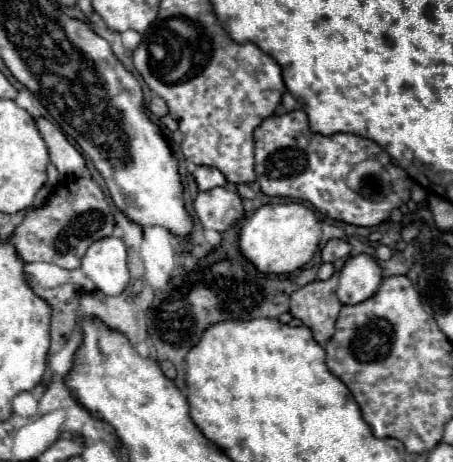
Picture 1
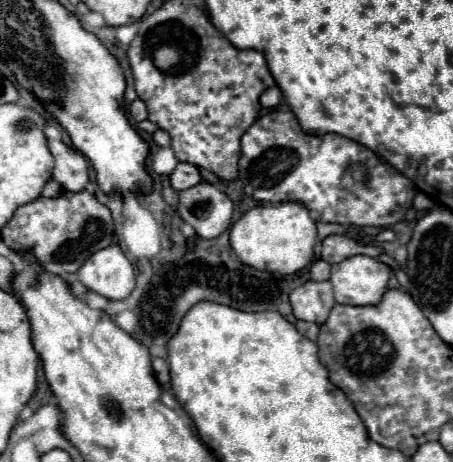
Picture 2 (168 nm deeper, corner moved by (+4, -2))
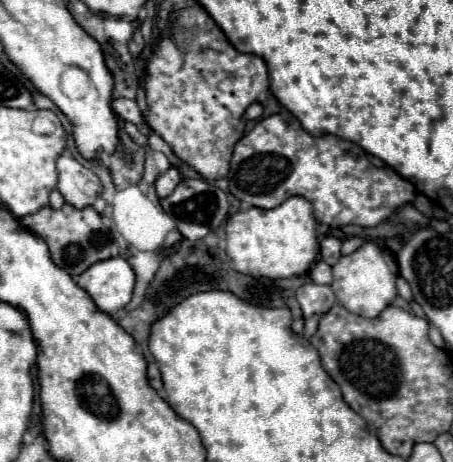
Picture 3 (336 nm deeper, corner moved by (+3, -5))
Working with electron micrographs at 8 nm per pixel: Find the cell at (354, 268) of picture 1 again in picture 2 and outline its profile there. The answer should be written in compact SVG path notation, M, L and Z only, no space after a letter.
M352 255L348 261L342 261L340 265L332 265L332 277L330 283L334 285L334 297L336 303L344 305L378 305L382 301L382 295L388 289L390 269L378 259L372 259L368 255Z

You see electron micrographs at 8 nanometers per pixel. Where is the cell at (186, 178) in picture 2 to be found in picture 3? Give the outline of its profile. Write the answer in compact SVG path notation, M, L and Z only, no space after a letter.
M171 168L167 174L161 174L155 182L155 188L157 188L157 196L159 198L167 198L175 188L177 184L181 182L181 174L177 168Z

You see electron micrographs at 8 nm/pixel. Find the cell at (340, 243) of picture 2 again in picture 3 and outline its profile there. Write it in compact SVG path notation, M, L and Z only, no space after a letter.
M335 236L323 238L323 240L321 240L321 258L323 258L327 264L335 266L335 264L339 262L339 258L341 258L341 240L335 238Z

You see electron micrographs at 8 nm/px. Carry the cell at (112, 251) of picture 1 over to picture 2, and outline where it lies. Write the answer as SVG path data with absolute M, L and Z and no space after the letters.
M110 245L108 249L96 251L78 269L78 281L90 291L118 301L132 293L136 285L136 273L122 249L118 245Z

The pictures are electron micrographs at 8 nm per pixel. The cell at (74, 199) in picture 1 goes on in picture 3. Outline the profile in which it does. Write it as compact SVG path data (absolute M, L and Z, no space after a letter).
M65 204L59 210L53 210L51 206L43 206L41 210L37 210L35 214L27 214L23 218L19 218L19 224L27 230L31 230L33 234L41 236L51 252L51 260L63 268L65 272L69 272L71 276L77 276L81 272L85 272L85 268L89 268L91 264L95 264L97 260L105 260L105 258L113 258L117 256L117 244L115 240L111 240L111 232L103 222L103 216L87 206L87 208L75 208L71 204Z

